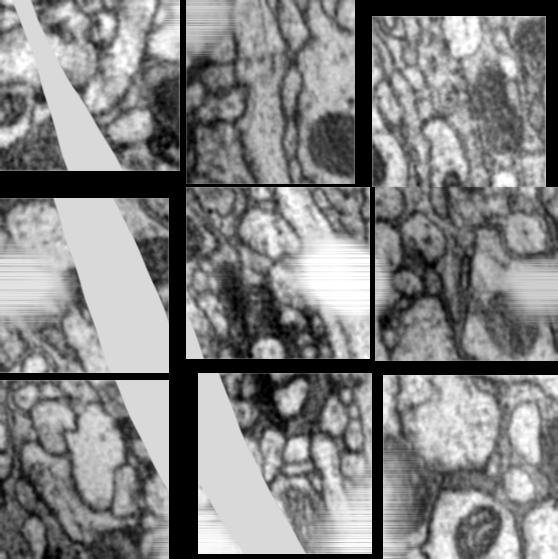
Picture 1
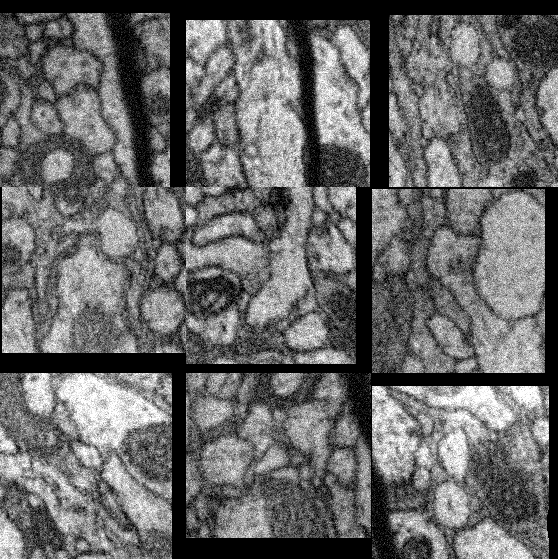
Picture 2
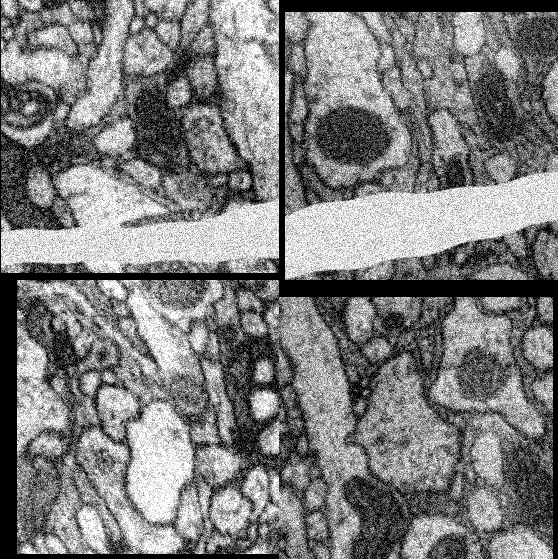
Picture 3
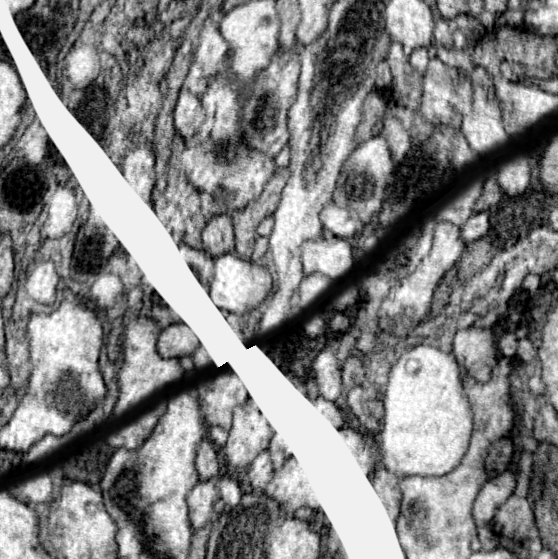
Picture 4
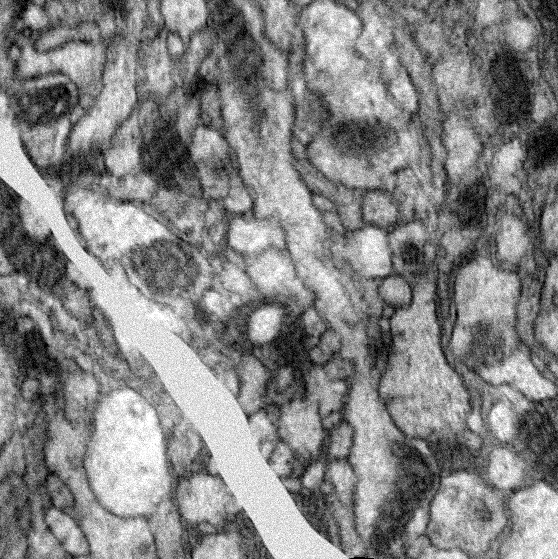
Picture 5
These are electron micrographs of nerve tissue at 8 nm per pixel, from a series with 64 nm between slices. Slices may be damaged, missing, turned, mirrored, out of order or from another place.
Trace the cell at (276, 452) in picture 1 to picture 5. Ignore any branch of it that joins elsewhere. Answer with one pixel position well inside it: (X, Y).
(259, 433)

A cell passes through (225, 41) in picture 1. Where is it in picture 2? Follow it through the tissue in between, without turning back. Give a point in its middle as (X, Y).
(228, 91)

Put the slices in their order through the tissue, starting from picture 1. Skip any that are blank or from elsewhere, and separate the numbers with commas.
1, 3, 2, 5, 4

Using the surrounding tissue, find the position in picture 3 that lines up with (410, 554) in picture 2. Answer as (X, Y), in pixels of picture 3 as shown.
(442, 558)

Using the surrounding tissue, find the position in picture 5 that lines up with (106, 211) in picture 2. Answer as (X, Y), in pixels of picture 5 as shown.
(503, 216)

